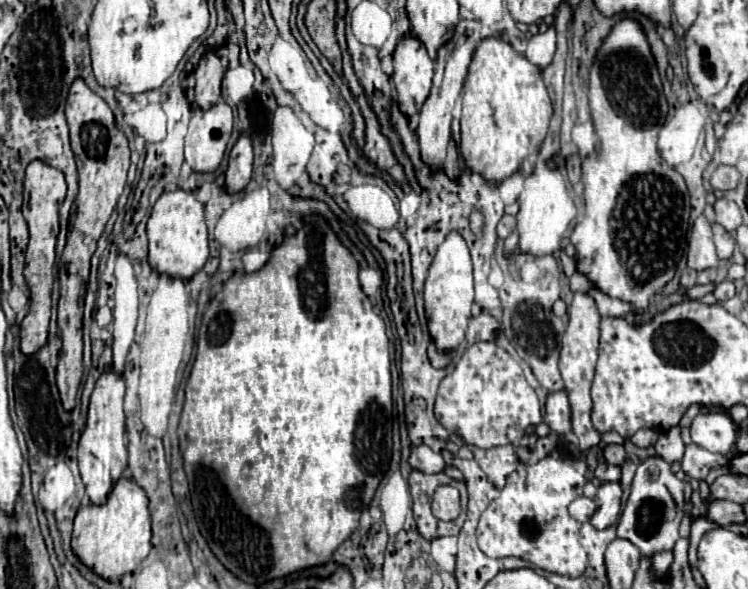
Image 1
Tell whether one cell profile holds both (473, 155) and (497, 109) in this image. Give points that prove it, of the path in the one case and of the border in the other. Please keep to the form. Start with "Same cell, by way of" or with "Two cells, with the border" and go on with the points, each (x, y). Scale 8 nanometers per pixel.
Same cell, by way of (479, 143), (501, 132)

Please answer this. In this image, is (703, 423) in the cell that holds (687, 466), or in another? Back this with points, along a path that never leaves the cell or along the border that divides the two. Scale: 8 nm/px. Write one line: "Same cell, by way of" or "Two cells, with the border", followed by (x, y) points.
Two cells, with the border (693, 442), (696, 443), (696, 445), (700, 445), (700, 447), (704, 447), (705, 450), (719, 454), (719, 456), (731, 455)

